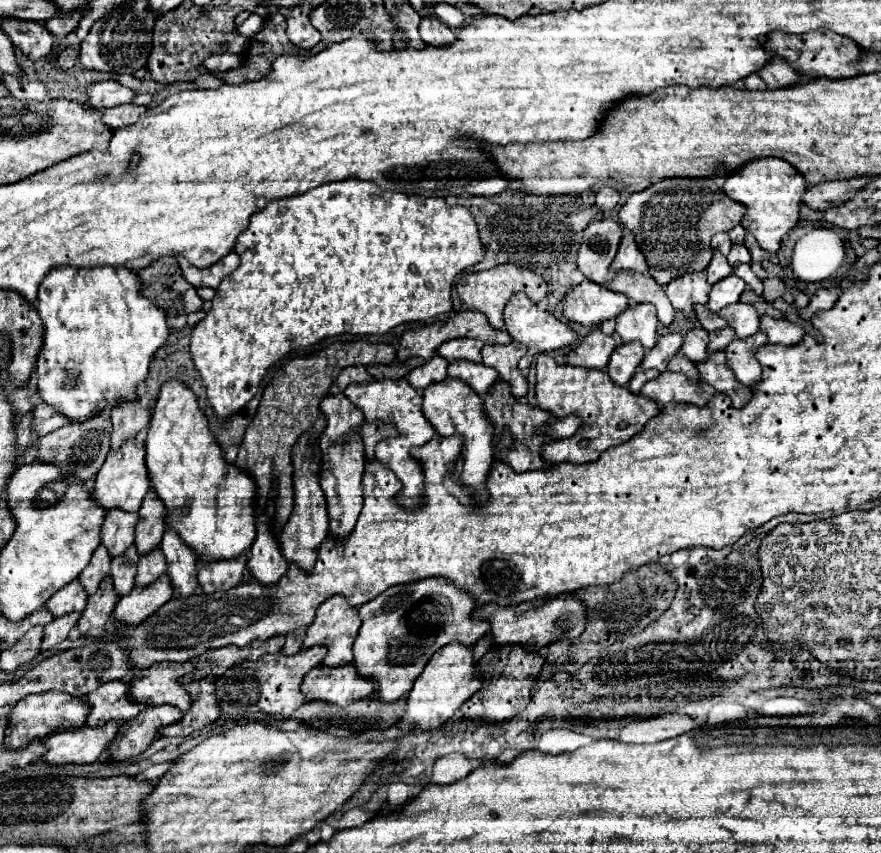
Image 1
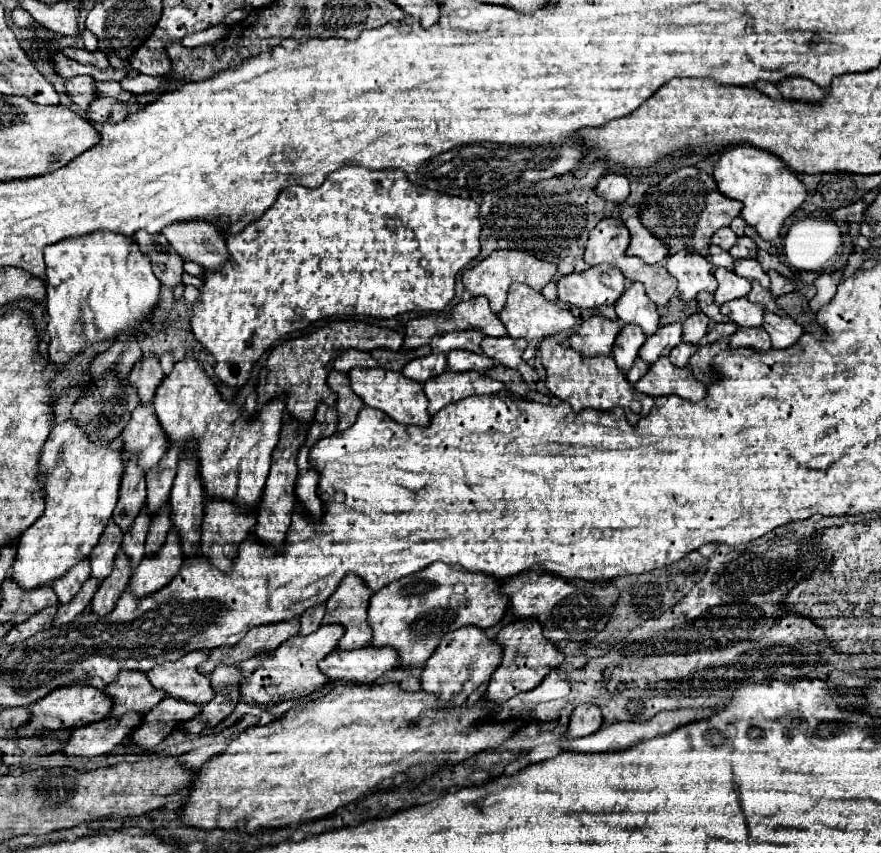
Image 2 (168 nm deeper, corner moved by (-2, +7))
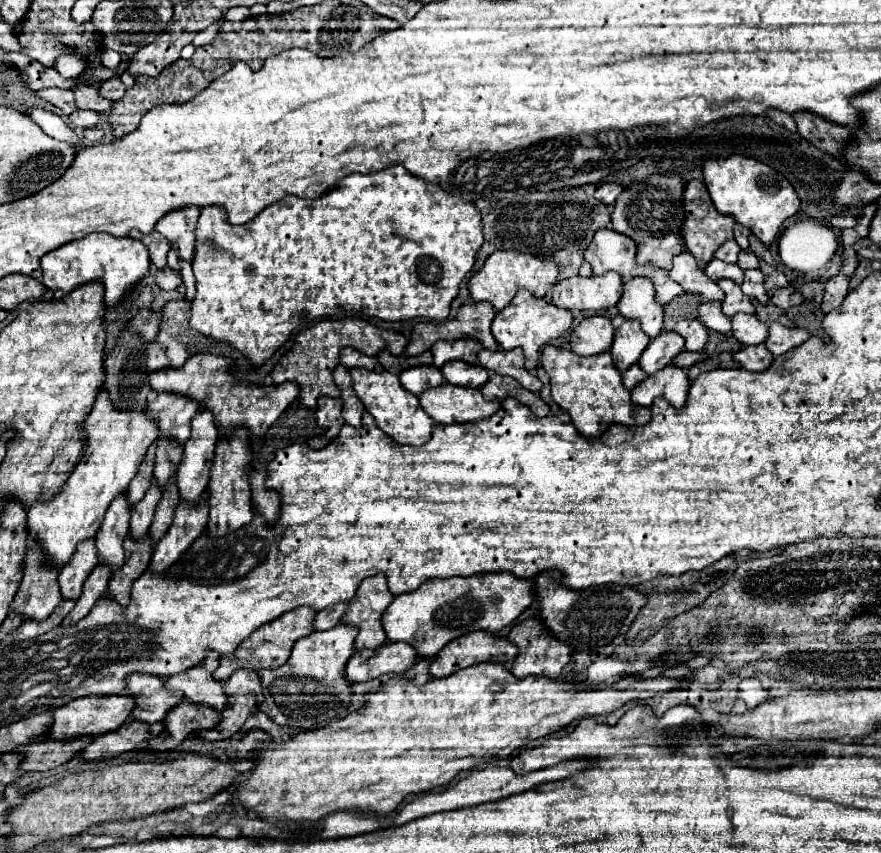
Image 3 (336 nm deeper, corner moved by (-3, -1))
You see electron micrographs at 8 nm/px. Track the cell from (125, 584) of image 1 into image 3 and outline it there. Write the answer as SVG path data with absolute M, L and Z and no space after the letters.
M152 479L152 485L150 485L146 497L142 497L132 507L132 523L130 523L130 535L132 535L132 539L142 539L148 533L160 497L162 497L162 489L156 483L156 479Z

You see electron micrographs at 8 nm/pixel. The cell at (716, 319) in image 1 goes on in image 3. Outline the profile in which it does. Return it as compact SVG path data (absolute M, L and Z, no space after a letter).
M710 301L710 303L702 303L700 305L700 321L712 329L712 331L718 331L718 333L730 333L730 319L722 313L722 307L720 303L716 301Z

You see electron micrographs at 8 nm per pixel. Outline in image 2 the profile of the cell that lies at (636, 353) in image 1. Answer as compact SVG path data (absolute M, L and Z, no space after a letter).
M625 325L619 331L619 337L613 345L613 359L621 371L627 373L627 369L631 369L631 365L637 359L637 353L639 353L641 345L645 343L645 339L647 337L639 329L639 325Z

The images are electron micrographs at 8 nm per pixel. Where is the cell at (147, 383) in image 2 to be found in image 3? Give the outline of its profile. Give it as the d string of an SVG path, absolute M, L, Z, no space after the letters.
M158 341L148 343L146 357L148 357L148 371L158 371L158 369L170 367L170 361L166 357L166 349Z

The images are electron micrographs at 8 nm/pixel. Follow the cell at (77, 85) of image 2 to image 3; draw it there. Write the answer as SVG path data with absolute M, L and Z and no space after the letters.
M58 87L42 89L42 91L38 91L38 97L44 99L46 103L56 105L64 115L74 113L74 95L70 89L58 89Z

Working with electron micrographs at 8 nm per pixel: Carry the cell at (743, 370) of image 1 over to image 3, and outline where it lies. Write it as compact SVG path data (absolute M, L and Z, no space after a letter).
M760 343L752 347L742 347L738 353L734 353L734 359L748 371L766 371L772 365L774 355L766 349L764 343Z

